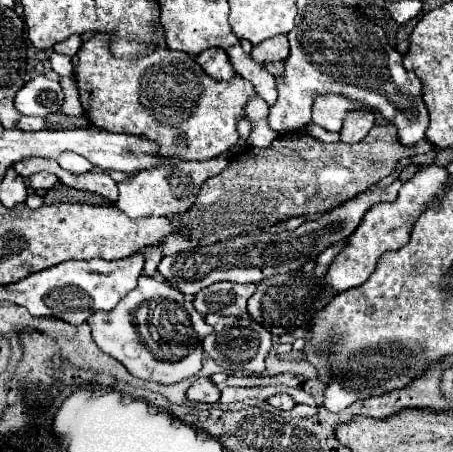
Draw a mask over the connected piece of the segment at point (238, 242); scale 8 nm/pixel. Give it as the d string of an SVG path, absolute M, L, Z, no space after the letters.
M394 179L390 187L378 189L376 185L368 191L360 193L358 197L342 203L340 207L322 213L314 221L306 221L294 231L280 231L280 233L258 233L258 235L238 235L234 239L214 243L214 245L200 245L194 249L186 249L178 255L164 257L160 261L158 271L170 281L184 295L196 295L200 289L216 283L216 281L234 281L234 283L260 283L262 279L278 273L288 273L300 269L310 259L316 259L328 245L334 241L348 239L350 233L358 227L364 213L378 201L394 201L402 183Z

